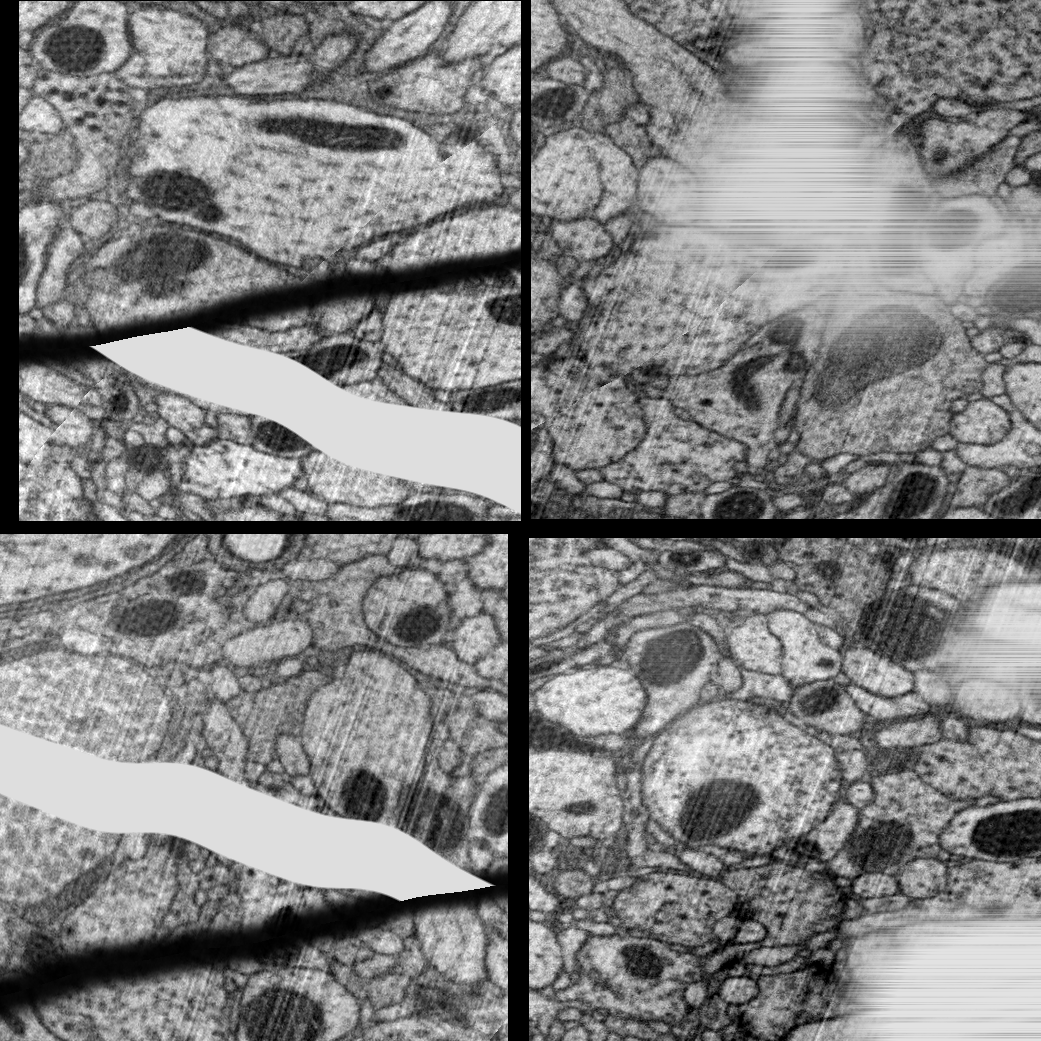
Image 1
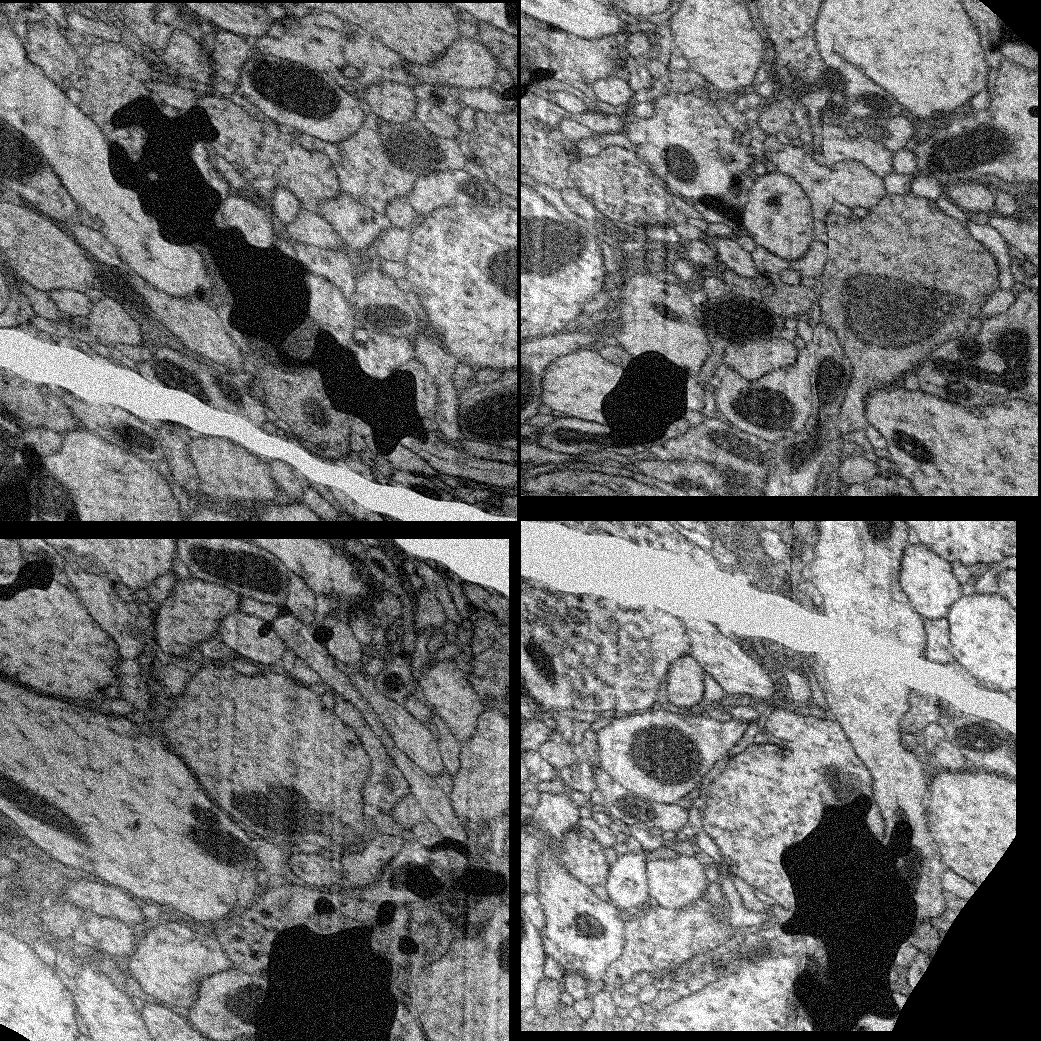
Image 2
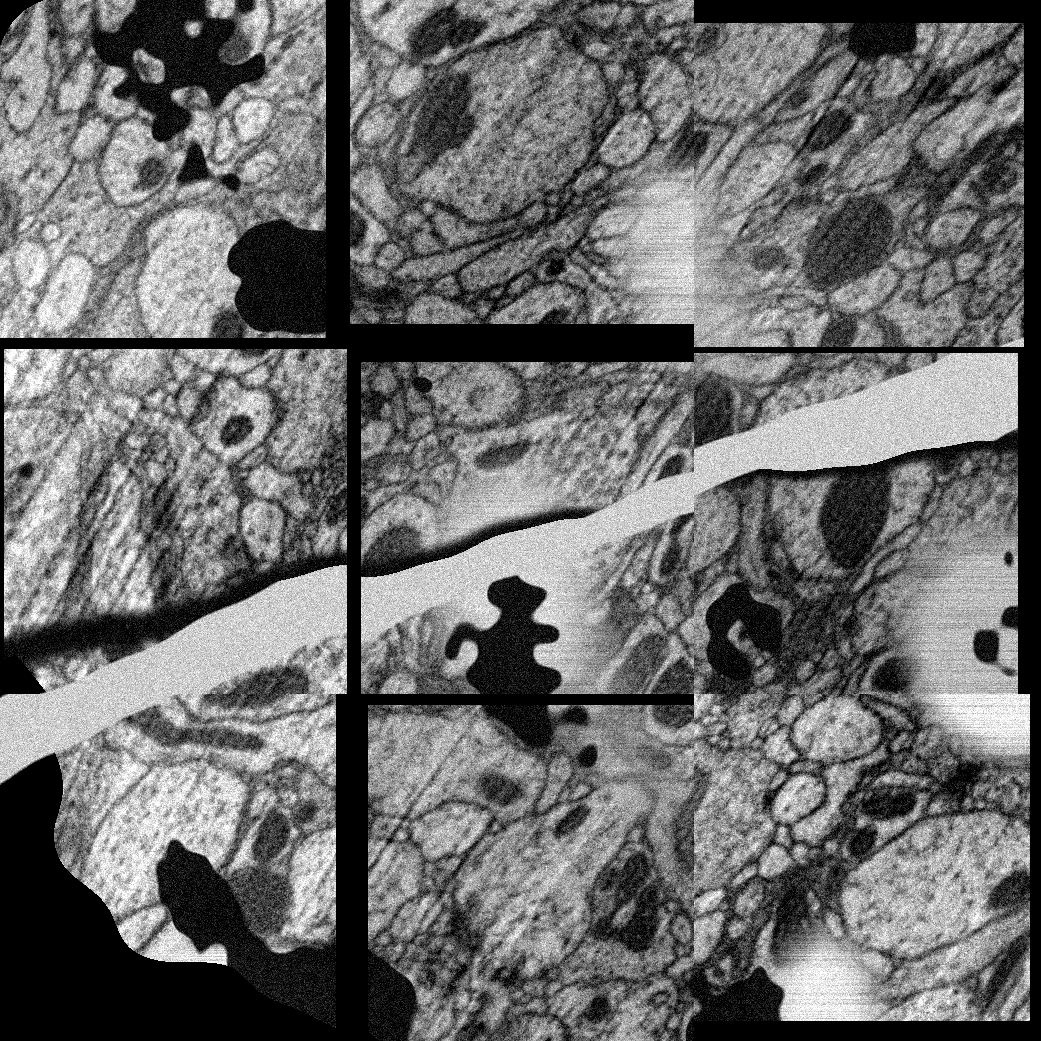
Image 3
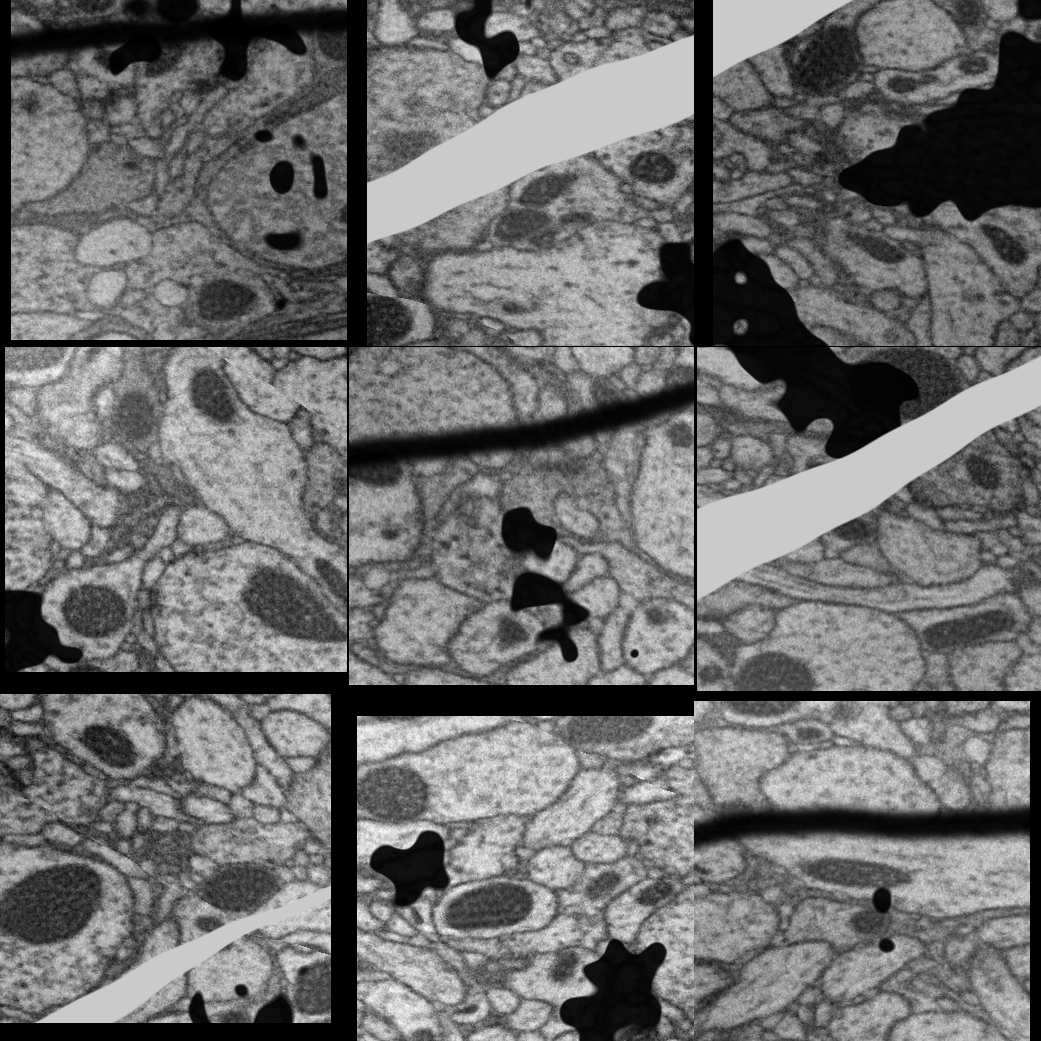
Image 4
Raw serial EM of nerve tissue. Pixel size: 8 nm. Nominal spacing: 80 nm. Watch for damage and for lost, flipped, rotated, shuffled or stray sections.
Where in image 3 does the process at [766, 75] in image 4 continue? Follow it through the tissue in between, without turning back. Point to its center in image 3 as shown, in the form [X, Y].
[734, 368]

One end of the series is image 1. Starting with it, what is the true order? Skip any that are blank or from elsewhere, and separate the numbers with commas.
1, 2, 3, 4

